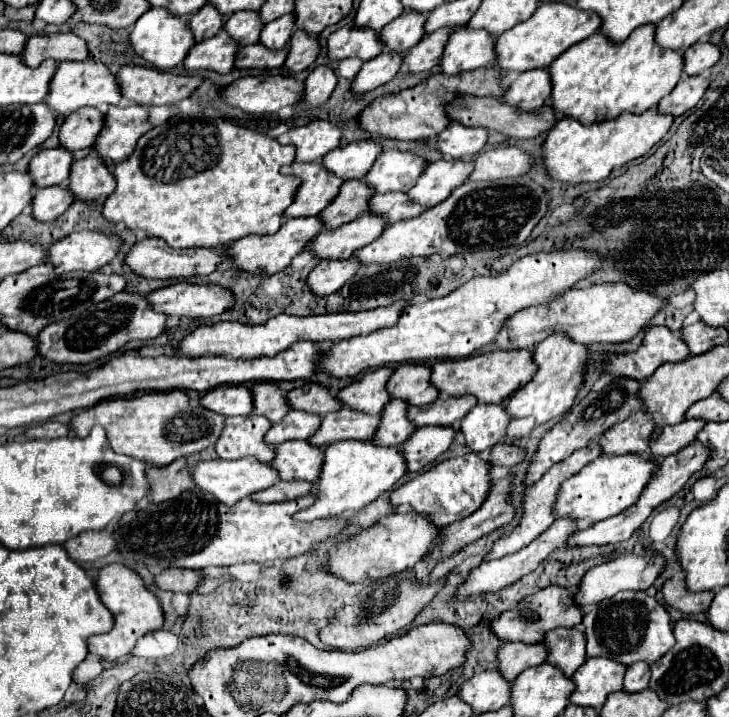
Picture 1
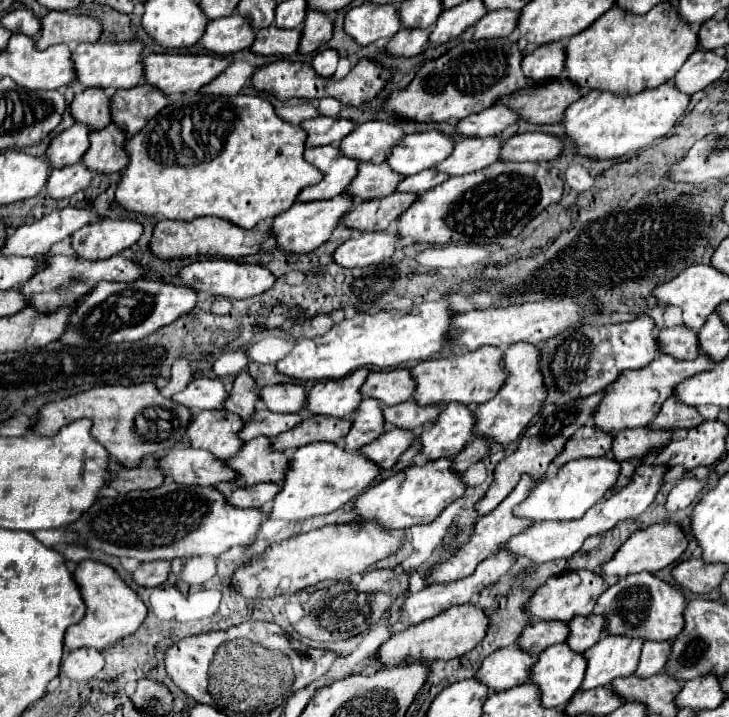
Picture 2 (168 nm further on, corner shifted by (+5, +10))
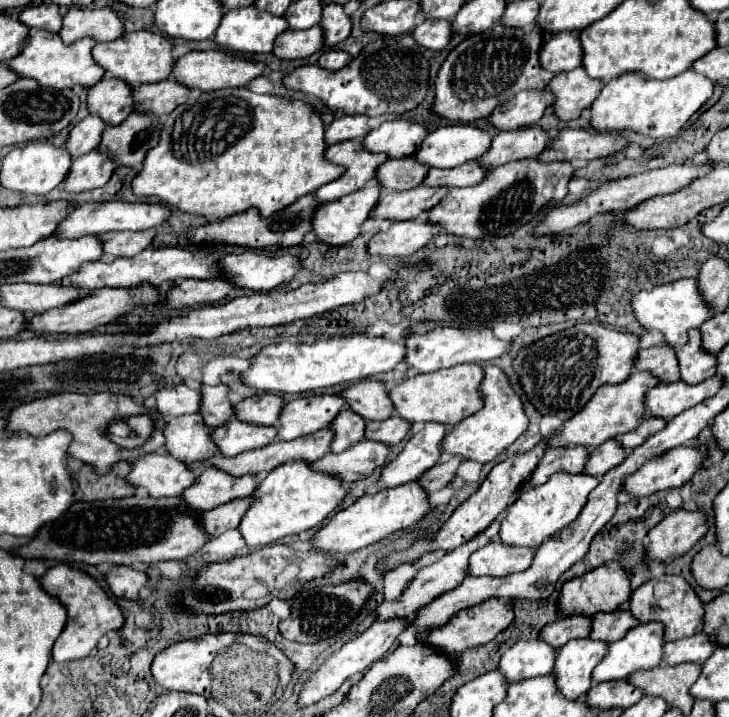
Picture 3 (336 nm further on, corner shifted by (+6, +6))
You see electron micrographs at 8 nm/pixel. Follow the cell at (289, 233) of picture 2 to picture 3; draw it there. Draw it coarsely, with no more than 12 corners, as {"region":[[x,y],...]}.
{"region":[[367,184],[321,204],[311,220],[319,242],[341,246],[359,234],[381,188]]}

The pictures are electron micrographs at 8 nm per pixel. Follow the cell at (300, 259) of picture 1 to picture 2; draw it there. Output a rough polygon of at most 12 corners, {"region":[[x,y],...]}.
{"region":[[342,226],[334,260],[362,268],[400,248],[396,232],[359,232]]}

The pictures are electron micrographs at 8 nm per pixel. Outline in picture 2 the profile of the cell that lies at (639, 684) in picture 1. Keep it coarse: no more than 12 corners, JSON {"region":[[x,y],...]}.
{"region":[[648,640],[636,674],[658,674],[672,654],[672,640]]}

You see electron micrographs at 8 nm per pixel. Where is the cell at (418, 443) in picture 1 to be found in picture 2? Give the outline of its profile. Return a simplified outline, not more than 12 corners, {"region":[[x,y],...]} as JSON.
{"region":[[392,428],[358,452],[388,470],[414,434]]}

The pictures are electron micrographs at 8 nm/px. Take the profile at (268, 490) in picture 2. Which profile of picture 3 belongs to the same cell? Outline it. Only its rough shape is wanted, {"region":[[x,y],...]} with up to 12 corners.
{"region":[[241,498],[201,514],[211,538],[237,528],[251,506]]}

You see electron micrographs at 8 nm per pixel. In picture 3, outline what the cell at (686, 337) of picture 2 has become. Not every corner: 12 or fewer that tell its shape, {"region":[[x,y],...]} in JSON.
{"region":[[675,348],[639,350],[635,370],[649,370],[661,382],[681,378]]}

